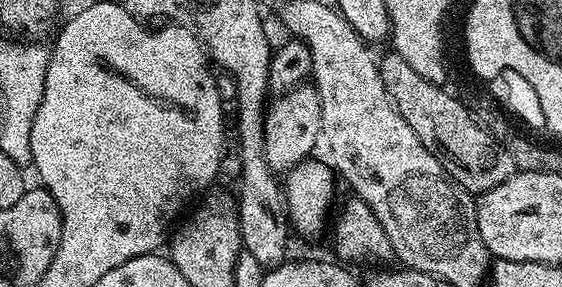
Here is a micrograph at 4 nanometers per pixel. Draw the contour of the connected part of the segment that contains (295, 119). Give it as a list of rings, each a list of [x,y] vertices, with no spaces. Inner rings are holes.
[[[312,83],[296,85],[275,101],[267,106],[264,114],[264,158],[273,174],[284,175],[298,162],[313,156],[312,148],[316,141],[318,145],[321,140],[322,107],[316,86]]]

